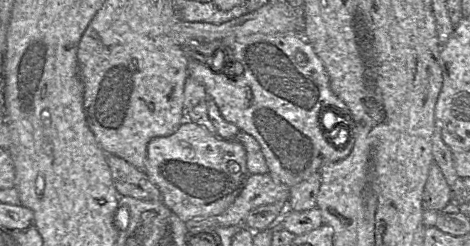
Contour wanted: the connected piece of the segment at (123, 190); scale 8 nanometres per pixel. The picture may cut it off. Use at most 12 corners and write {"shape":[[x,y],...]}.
{"shape":[[106,155],[118,195],[161,199],[144,170]]}

